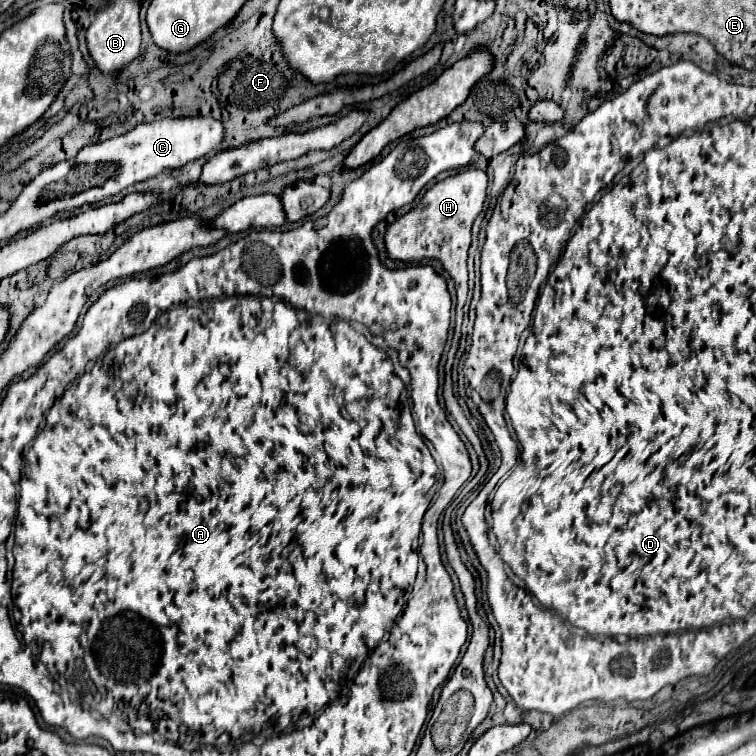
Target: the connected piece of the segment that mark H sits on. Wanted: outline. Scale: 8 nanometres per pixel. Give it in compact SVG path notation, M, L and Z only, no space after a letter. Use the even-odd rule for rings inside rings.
M464 169L458 175L446 177L444 181L432 185L422 201L408 211L404 217L400 217L394 225L388 227L386 231L386 251L392 259L396 261L406 261L406 263L416 263L416 261L424 261L424 259L434 259L440 261L446 275L450 279L454 279L454 285L457 290L457 306L456 306L456 319L454 327L454 335L452 345L447 354L447 361L445 364L445 381L443 387L443 397L445 400L445 410L459 425L461 431L466 436L468 441L474 447L480 468L474 478L469 481L465 486L465 493L470 492L475 488L483 479L487 472L488 461L486 459L480 438L470 425L458 399L453 390L452 370L455 356L458 350L460 339L462 336L461 328L464 319L463 307L466 304L468 296L468 269L466 266L466 257L468 257L468 247L470 247L470 229L474 219L478 217L478 213L482 211L484 205L484 197L486 197L486 187L488 187L488 177L484 171L480 169Z

